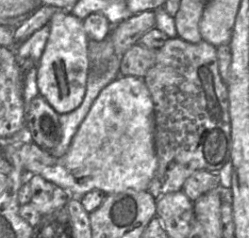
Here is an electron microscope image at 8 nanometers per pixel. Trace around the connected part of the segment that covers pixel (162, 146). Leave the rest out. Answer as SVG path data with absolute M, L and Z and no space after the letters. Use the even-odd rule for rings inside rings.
M179 37L168 38L164 45L157 49L155 63L143 80L154 104L154 143L158 159L156 173L147 191L157 199L167 193L182 191L185 180L195 171L218 173L230 159L232 142L228 89L220 76L217 49L203 39L192 44Z

